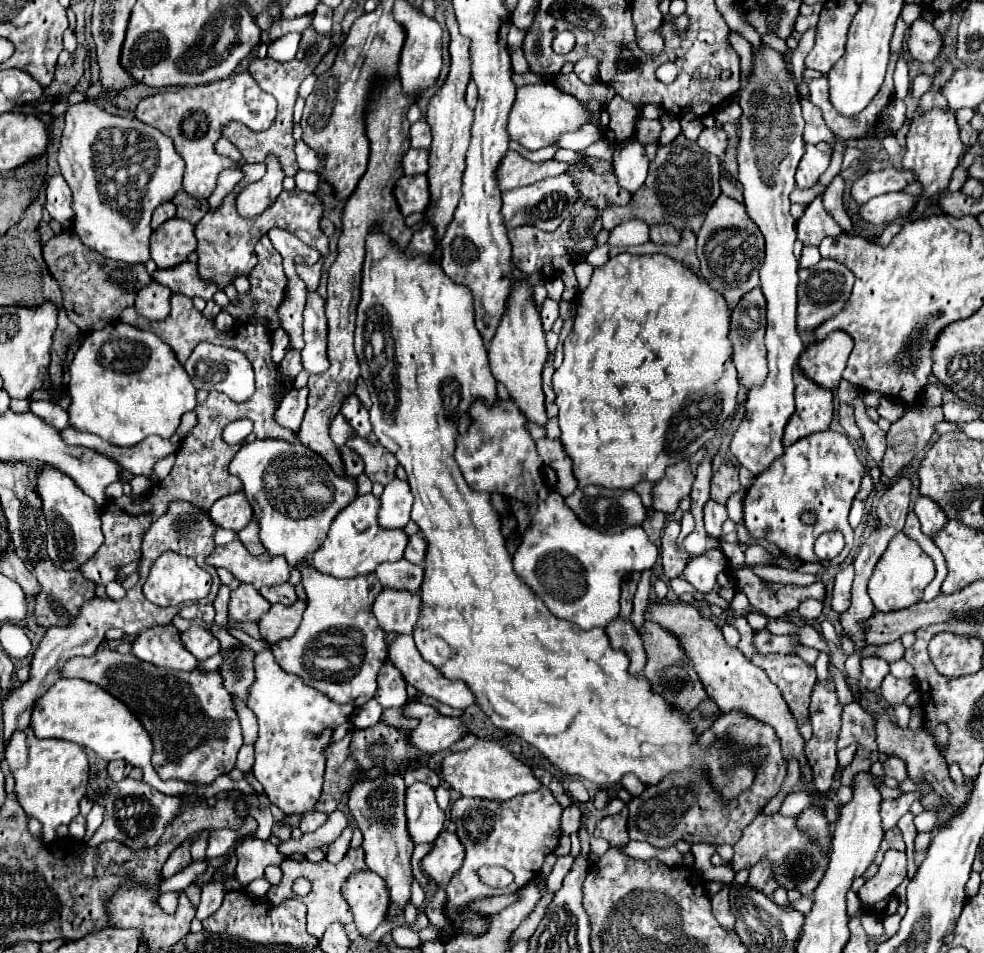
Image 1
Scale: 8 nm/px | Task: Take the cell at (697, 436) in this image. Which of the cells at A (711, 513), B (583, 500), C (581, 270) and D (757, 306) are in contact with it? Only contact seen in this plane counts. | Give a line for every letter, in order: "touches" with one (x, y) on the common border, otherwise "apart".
A: apart
B: touches (605, 487)
C: touches (589, 282)
D: touches (732, 347)

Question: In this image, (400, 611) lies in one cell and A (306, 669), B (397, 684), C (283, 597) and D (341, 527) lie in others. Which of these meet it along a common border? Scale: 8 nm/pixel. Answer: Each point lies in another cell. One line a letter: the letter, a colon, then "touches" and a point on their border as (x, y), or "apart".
A: touches (375, 616)
B: apart
C: apart
D: apart

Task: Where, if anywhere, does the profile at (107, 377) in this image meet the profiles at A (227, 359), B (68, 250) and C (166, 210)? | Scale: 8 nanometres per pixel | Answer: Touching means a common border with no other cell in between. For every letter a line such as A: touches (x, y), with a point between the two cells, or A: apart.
A: touches (189, 377)
B: touches (102, 328)
C: apart

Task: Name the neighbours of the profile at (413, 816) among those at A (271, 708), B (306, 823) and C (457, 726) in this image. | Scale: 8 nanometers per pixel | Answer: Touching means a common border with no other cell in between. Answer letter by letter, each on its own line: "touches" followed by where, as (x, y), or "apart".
A: apart
B: apart
C: apart

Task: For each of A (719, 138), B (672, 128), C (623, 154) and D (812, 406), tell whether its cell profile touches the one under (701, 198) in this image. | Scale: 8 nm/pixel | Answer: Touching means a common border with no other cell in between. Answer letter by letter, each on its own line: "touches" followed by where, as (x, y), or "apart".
A: touches (707, 151)
B: touches (671, 140)
C: touches (644, 179)
D: apart

